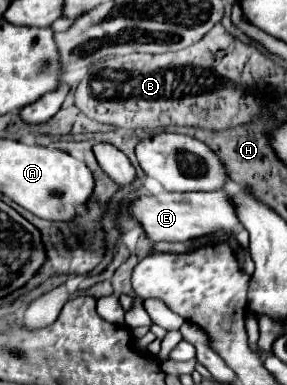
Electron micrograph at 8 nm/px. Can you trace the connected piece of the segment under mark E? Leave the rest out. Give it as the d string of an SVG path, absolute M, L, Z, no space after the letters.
M224 188L216 192L164 192L158 196L142 196L132 204L132 216L144 226L152 242L188 242L216 232L238 234L242 230L232 194Z

